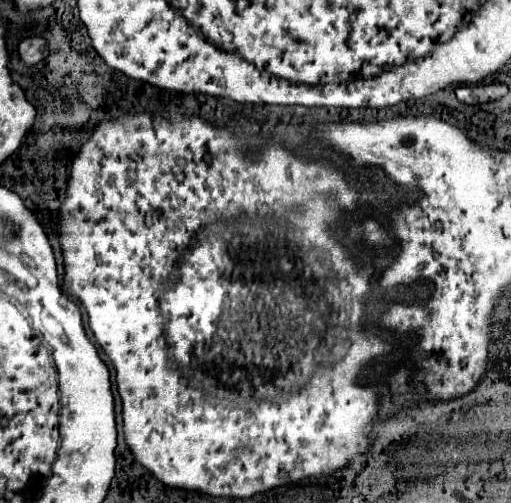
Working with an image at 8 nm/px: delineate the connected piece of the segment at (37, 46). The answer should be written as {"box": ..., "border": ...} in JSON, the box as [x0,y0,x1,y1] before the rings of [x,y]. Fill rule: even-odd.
{"box":[18,38,48,66],"border":[[[28,38],[28,40],[20,42],[18,54],[20,54],[20,60],[22,60],[24,64],[34,66],[34,64],[38,64],[42,58],[48,56],[46,40],[44,40],[44,38]]]}

